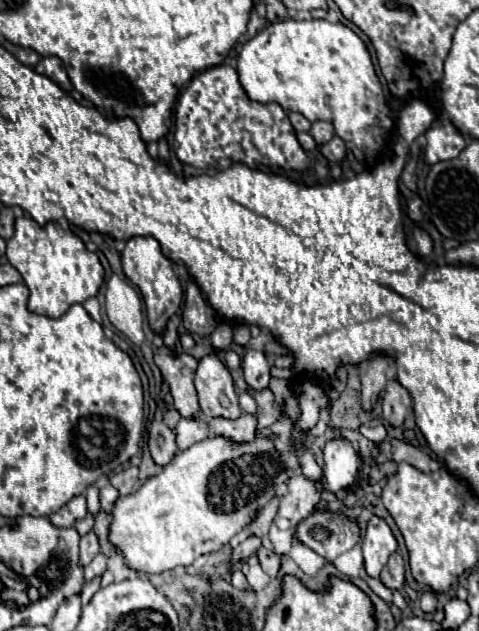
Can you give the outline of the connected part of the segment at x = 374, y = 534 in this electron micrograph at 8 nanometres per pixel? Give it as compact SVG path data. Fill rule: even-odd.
M371 517L361 539L365 571L369 577L379 577L391 553L397 549L397 541L389 529L389 525L381 517Z

